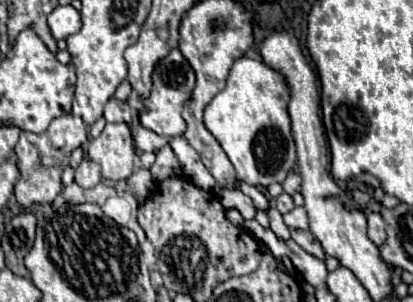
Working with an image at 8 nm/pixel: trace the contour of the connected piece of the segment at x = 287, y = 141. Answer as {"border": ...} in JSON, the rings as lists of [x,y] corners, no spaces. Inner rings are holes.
{"border":[[[242,56],[228,74],[226,88],[212,98],[204,110],[204,124],[220,142],[238,178],[252,186],[270,186],[284,182],[296,164],[296,146],[288,118],[290,90],[284,78],[262,60]]]}

